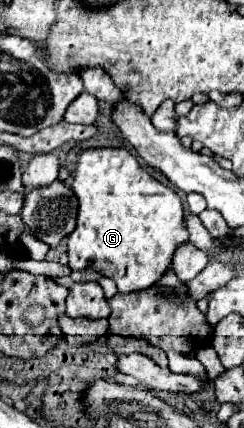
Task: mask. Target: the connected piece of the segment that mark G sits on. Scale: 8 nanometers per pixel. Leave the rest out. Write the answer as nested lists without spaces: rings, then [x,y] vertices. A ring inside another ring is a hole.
[[[88,148],[88,150],[82,150],[76,158],[76,164],[74,164],[74,170],[72,170],[72,192],[76,194],[78,198],[78,218],[76,218],[76,228],[74,232],[68,236],[68,264],[72,270],[84,270],[84,268],[92,268],[96,272],[100,272],[102,276],[108,276],[112,278],[116,284],[118,284],[118,292],[136,292],[136,290],[144,290],[144,288],[150,288],[152,284],[156,284],[162,274],[166,272],[166,268],[170,266],[172,262],[172,254],[174,250],[188,240],[188,230],[184,226],[184,216],[182,216],[182,200],[180,196],[168,188],[166,184],[158,182],[154,176],[150,176],[138,162],[136,158],[126,150],[126,148]],[[110,158],[118,158],[118,166],[110,166]]]

